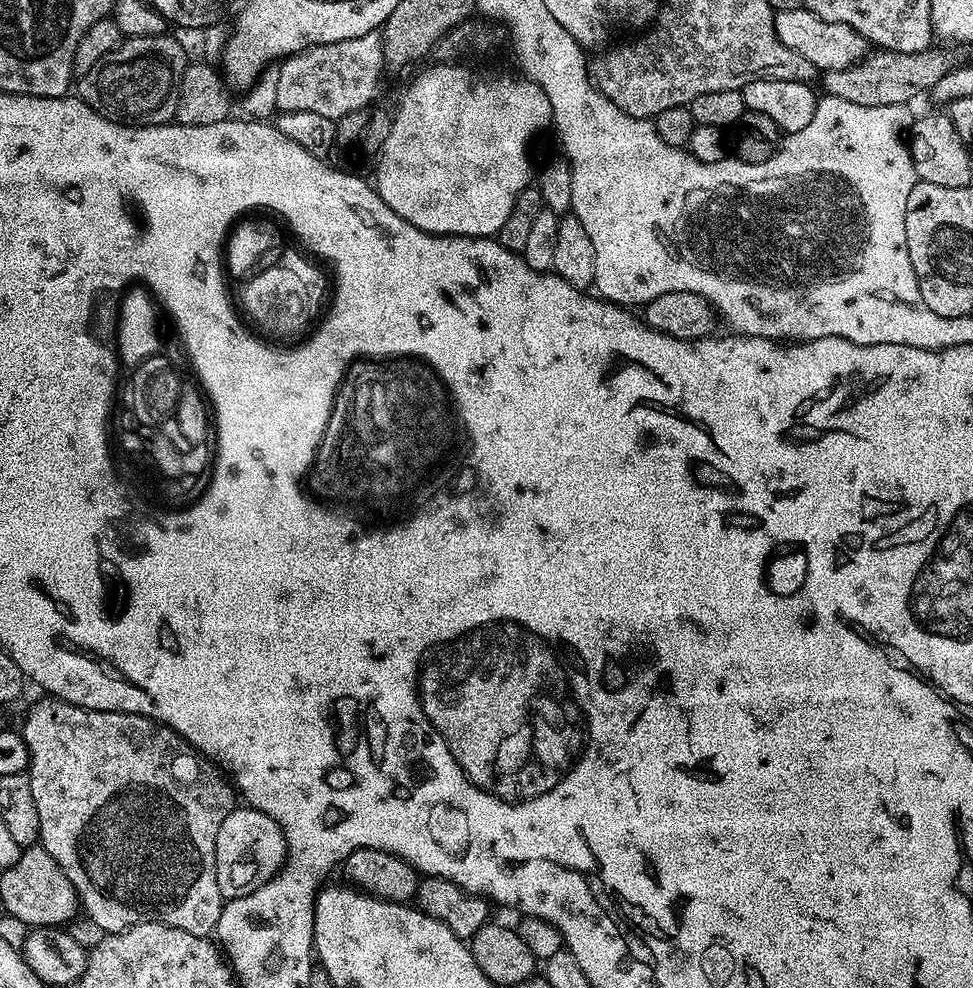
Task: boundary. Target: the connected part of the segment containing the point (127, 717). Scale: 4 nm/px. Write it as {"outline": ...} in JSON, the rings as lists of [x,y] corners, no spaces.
{"outline":[[[44,698],[28,712],[24,720],[22,735],[28,747],[29,760],[26,775],[30,790],[34,794],[34,806],[38,806],[38,826],[40,827],[39,847],[44,848],[54,862],[66,874],[76,891],[76,898],[83,915],[94,922],[103,932],[125,932],[130,926],[142,922],[158,922],[186,930],[186,934],[211,937],[218,926],[218,918],[225,906],[216,881],[216,839],[218,826],[237,807],[238,796],[229,777],[206,756],[201,756],[191,744],[186,743],[173,728],[157,724],[149,716],[139,716],[129,712],[89,712],[65,700]]]}

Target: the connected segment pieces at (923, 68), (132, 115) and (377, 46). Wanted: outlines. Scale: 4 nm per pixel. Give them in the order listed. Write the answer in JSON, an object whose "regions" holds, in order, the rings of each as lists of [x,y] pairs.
{"regions":[[[[939,46],[926,49],[925,52],[885,52],[869,51],[858,64],[849,68],[823,73],[824,92],[834,98],[846,98],[846,102],[854,102],[858,106],[894,106],[911,105],[915,96],[927,93],[936,87],[938,78],[942,78],[954,67],[951,60]]],[[[163,34],[160,36],[140,36],[121,39],[120,45],[110,54],[98,58],[94,66],[85,76],[79,77],[79,99],[84,100],[102,118],[114,120],[121,124],[171,124],[175,121],[180,97],[180,79],[185,68],[189,65],[186,54],[176,41],[175,35]]],[[[379,31],[367,32],[346,42],[330,42],[289,56],[279,65],[276,107],[280,112],[306,110],[338,121],[354,110],[373,103],[380,75],[386,71],[384,38]]]]}

